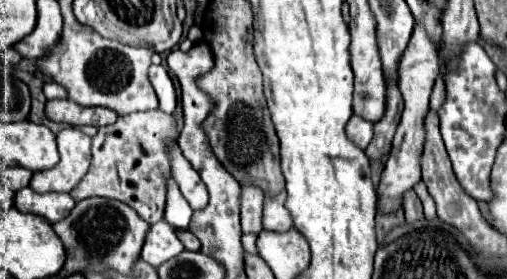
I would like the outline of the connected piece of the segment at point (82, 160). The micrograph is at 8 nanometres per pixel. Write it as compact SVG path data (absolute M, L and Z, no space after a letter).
M65 128L57 134L61 160L55 168L35 172L31 188L43 192L71 192L87 174L91 164L91 138L77 128Z

